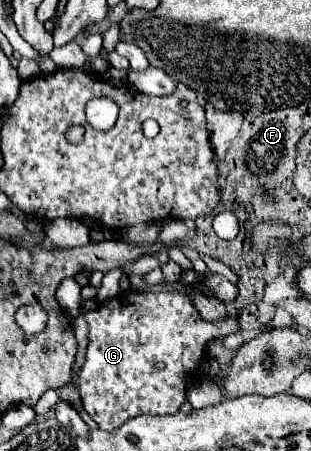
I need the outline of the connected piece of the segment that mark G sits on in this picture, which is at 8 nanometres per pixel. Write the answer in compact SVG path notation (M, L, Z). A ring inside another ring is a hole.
M125 292L111 300L105 300L97 310L83 314L89 326L89 346L87 362L77 374L77 390L87 414L97 422L105 432L115 432L123 422L139 416L141 412L149 414L173 414L179 412L179 406L187 402L187 388L191 386L195 374L201 368L205 356L205 346L215 338L225 338L239 328L237 316L227 314L223 320L207 322L199 316L193 306L193 298L187 292ZM155 362L165 362L165 368L155 368Z

